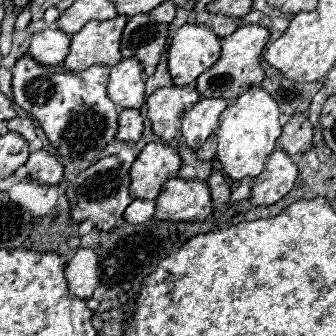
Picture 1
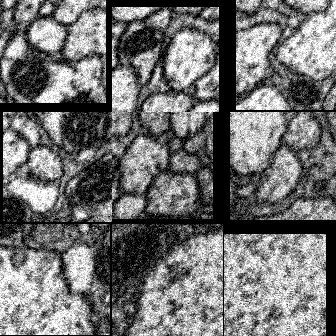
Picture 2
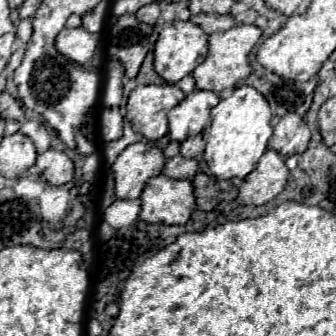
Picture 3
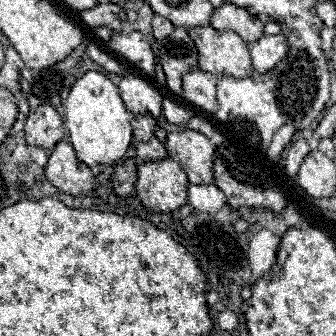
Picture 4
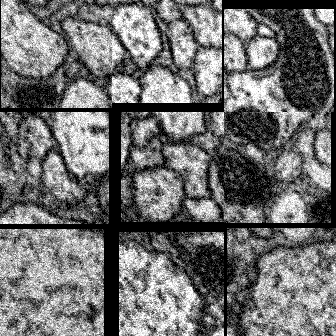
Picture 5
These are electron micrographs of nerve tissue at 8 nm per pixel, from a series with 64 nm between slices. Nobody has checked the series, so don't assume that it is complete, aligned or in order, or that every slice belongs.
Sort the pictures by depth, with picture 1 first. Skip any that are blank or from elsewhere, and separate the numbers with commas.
1, 2, 3, 4, 5

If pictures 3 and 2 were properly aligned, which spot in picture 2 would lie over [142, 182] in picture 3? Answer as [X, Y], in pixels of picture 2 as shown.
[150, 176]

